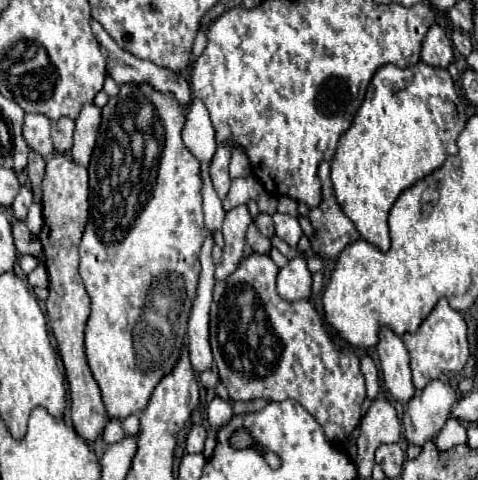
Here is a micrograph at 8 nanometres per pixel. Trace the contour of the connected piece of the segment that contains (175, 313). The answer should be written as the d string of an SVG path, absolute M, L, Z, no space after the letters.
M121 85L119 95L111 97L109 103L103 107L103 119L97 135L97 145L93 149L93 157L89 163L89 223L83 233L83 241L79 247L81 253L81 263L79 263L79 275L85 283L85 289L91 297L91 315L87 321L85 329L85 355L89 369L93 373L93 379L97 381L101 395L103 395L103 405L107 409L109 419L125 419L131 413L139 413L147 407L149 397L155 389L155 385L165 377L173 365L179 359L179 353L185 345L185 335L187 335L187 319L191 313L191 305L195 299L195 289L197 289L197 279L199 279L199 253L201 245L205 241L205 235L209 231L205 229L203 223L203 211L201 211L201 177L199 177L199 161L185 149L181 141L181 127L185 123L183 117L183 107L171 97L153 91L149 85Z

